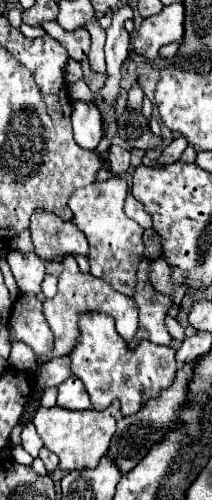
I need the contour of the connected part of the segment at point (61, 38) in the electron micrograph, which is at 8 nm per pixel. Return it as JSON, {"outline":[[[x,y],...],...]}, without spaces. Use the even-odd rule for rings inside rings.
{"outline":[[[55,20],[41,24],[41,28],[67,50],[69,58],[73,58],[77,62],[83,62],[85,60],[85,56],[89,52],[89,44],[91,44],[89,32],[85,28],[77,28],[73,32],[65,32]]]}

